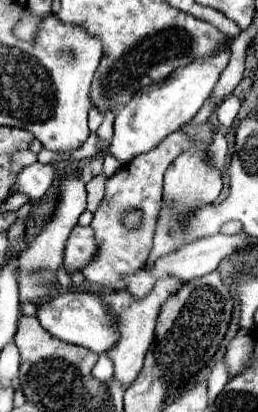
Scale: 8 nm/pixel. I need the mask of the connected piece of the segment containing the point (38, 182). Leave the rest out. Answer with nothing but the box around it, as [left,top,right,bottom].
[17,162,55,200]

